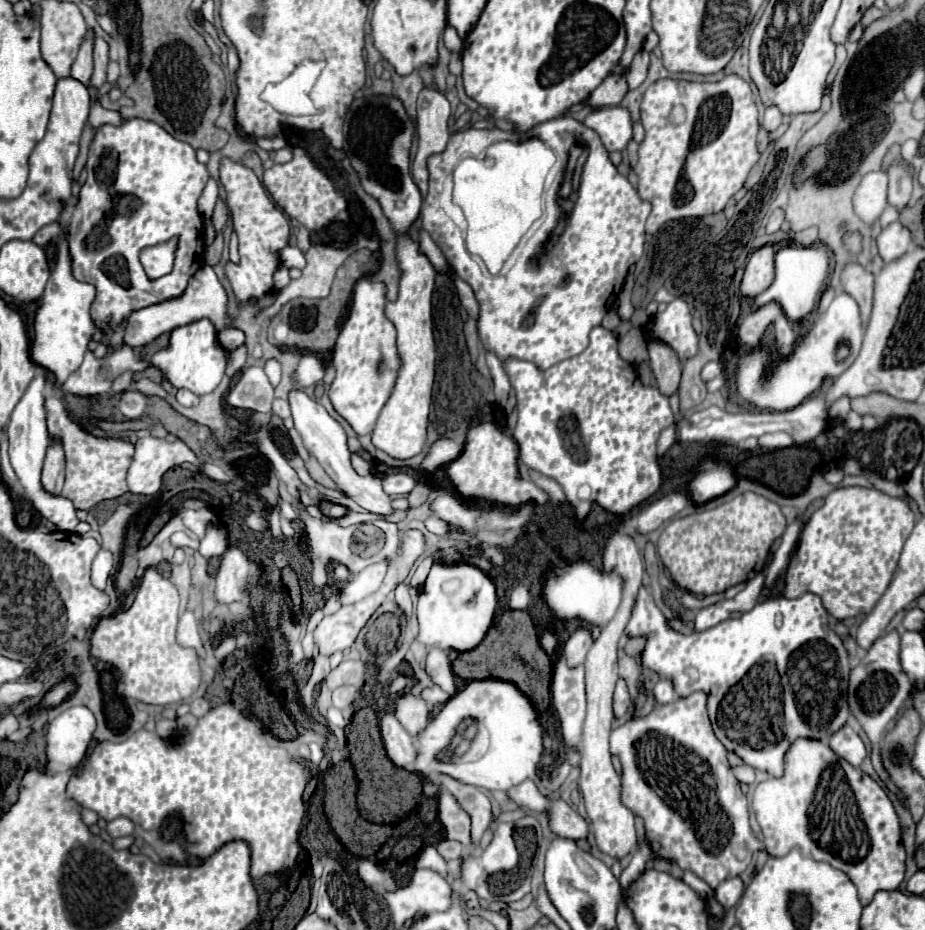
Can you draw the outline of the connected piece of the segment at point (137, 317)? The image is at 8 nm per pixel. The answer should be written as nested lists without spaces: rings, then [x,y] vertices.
[[[202,266],[190,278],[190,284],[180,298],[166,300],[166,302],[160,302],[160,304],[154,304],[154,306],[132,312],[132,316],[128,318],[128,324],[126,324],[124,342],[128,346],[140,348],[140,346],[146,346],[148,342],[152,342],[154,338],[158,338],[164,332],[170,332],[176,326],[184,326],[184,324],[190,324],[190,322],[200,320],[200,318],[208,318],[214,324],[216,330],[224,330],[224,328],[232,326],[232,318],[228,314],[228,294],[226,294],[224,286],[220,284],[218,276],[214,274],[214,270],[210,266]]]

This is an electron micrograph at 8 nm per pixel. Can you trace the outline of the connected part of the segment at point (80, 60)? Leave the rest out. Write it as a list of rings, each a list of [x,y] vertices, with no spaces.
[[[88,30],[88,38],[82,42],[80,52],[72,64],[72,78],[76,78],[88,88],[90,88],[90,76],[92,76],[92,42],[94,42],[94,34],[92,30]]]

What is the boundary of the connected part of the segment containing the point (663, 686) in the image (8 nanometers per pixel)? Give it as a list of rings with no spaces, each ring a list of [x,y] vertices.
[[[662,678],[656,686],[654,686],[654,696],[658,700],[658,704],[666,704],[672,702],[676,698],[676,690],[672,686],[672,682],[668,682],[668,678]]]

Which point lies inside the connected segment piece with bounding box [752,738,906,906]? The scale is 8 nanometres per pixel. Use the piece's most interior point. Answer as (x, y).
(824, 806)

